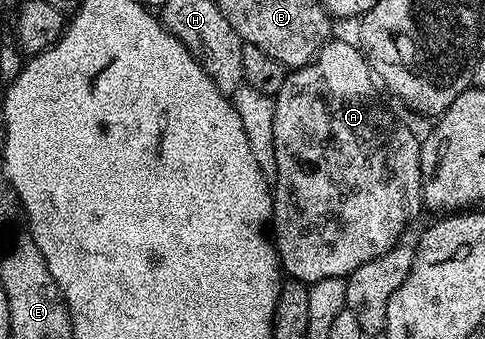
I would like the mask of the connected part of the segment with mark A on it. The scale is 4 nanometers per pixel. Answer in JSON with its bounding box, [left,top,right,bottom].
[271,38,423,284]

